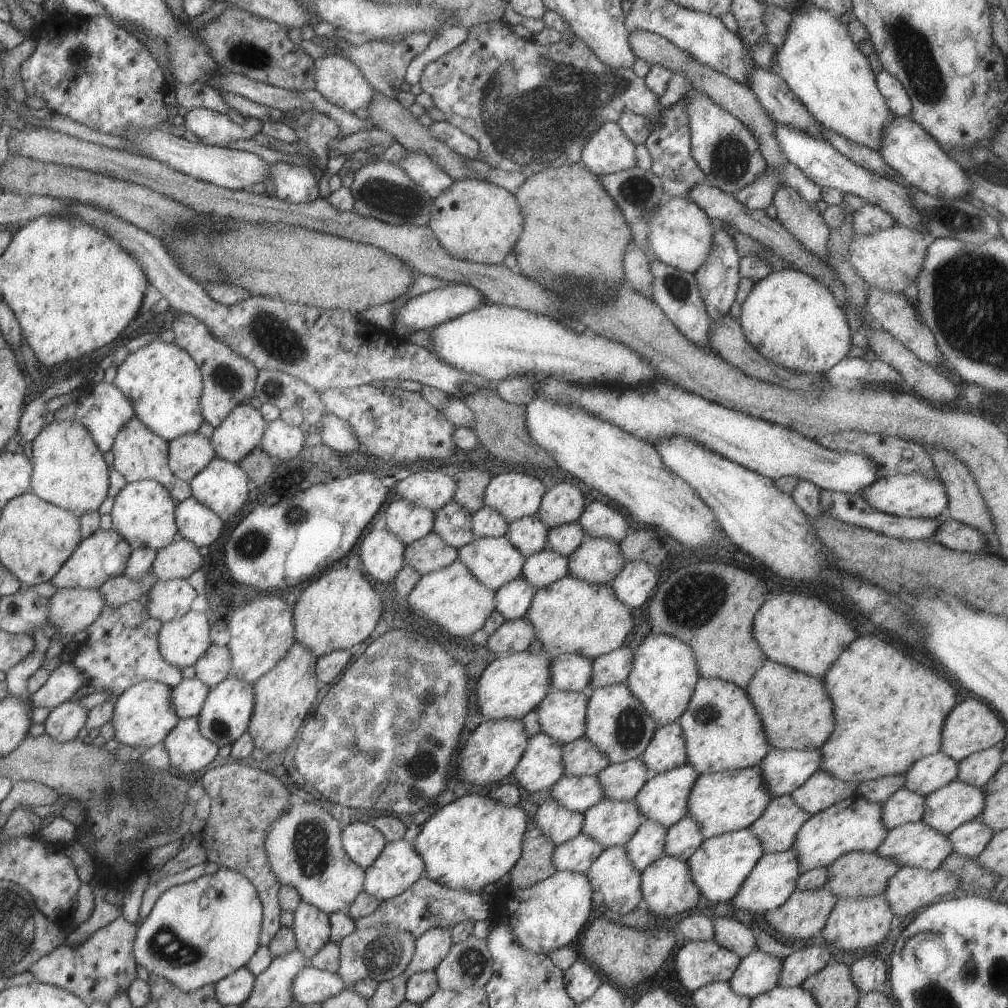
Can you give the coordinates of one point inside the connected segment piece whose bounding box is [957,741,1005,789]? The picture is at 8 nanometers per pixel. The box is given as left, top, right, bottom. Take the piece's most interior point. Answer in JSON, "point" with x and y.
{"point":[976,769]}

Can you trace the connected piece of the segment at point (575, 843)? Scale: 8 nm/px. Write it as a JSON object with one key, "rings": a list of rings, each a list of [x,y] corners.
{"rings":[[[580,833],[576,838],[556,846],[552,860],[557,871],[585,874],[603,850],[603,846],[596,839]]]}

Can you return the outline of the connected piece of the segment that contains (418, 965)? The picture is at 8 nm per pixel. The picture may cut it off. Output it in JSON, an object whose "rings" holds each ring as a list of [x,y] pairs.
{"rings":[[[432,927],[415,940],[414,956],[404,970],[408,978],[417,972],[435,971],[453,945],[451,931],[442,927]]]}

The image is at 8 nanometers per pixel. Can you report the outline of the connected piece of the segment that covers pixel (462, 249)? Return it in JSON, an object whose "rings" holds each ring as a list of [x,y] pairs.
{"rings":[[[475,178],[454,181],[434,199],[429,226],[450,256],[473,263],[502,265],[523,234],[524,217],[517,198],[506,187]]]}

